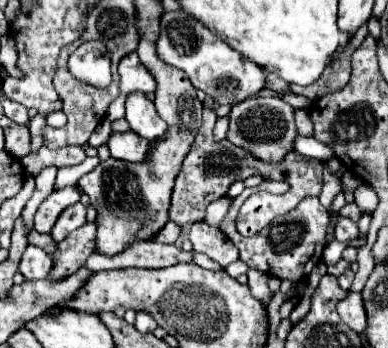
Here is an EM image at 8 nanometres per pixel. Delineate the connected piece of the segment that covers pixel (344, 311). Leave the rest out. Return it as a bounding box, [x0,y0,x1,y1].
[338,292,366,332]

